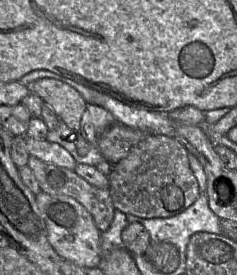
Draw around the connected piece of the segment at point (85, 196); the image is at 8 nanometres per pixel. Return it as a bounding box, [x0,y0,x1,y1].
[28,156,115,231]

